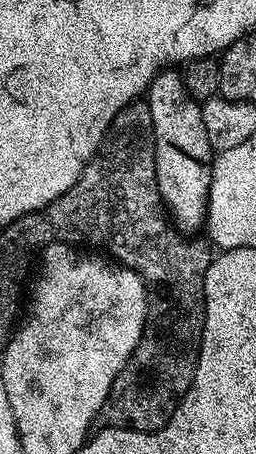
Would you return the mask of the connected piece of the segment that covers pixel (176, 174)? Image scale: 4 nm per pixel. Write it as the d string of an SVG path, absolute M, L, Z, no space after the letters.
M167 67L158 73L144 94L152 111L156 183L162 203L175 226L183 234L194 235L206 223L206 208L210 198L210 166L212 150L208 131L204 131L204 115L199 102L187 91L177 68Z

